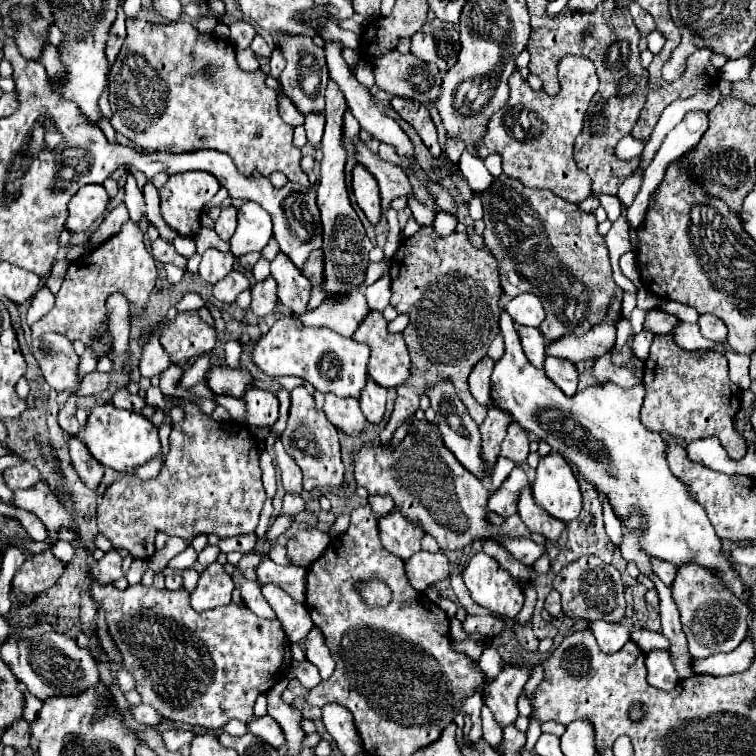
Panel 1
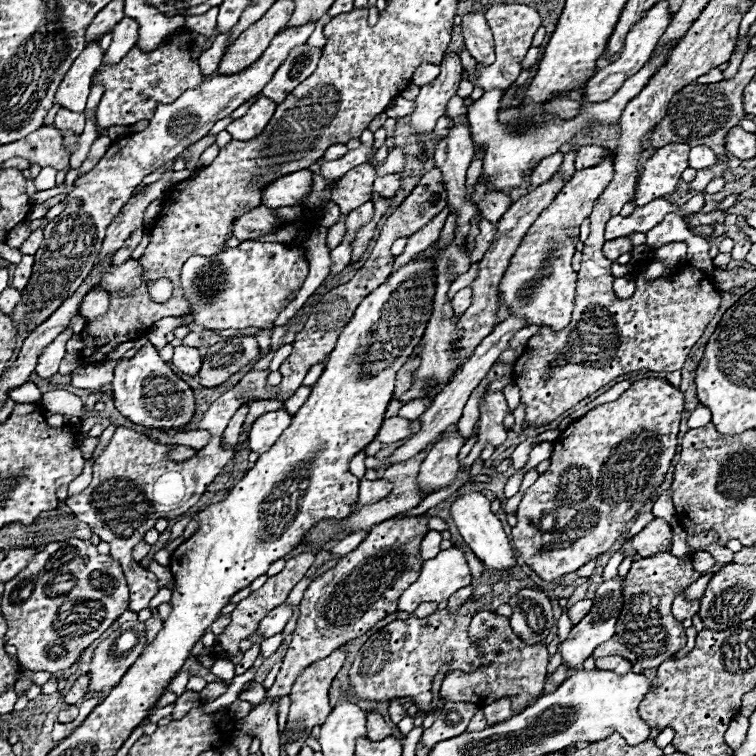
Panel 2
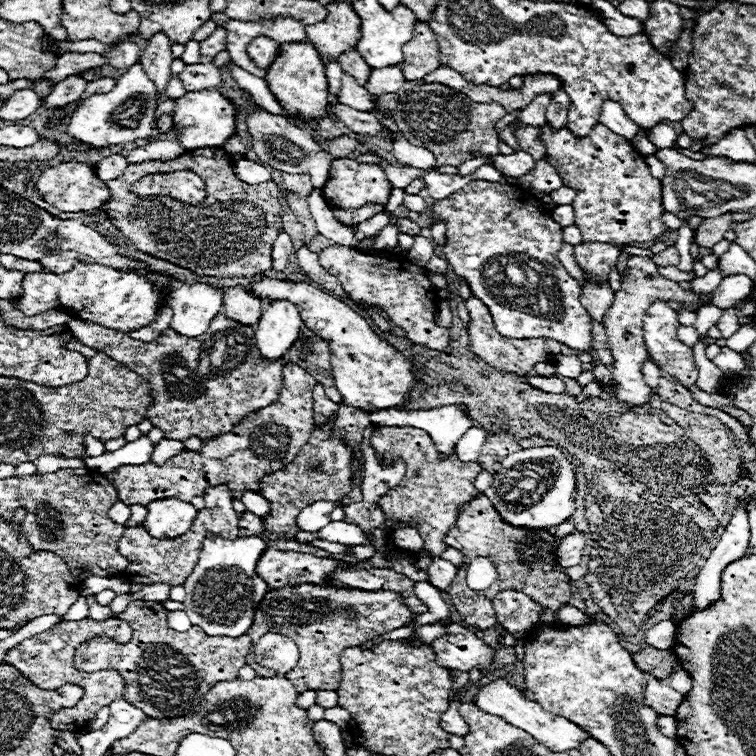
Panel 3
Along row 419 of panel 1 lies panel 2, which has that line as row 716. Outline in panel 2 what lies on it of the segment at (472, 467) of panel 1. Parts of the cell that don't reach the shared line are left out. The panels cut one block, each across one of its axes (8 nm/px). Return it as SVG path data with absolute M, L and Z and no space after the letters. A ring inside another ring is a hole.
M446 702L438 712L436 720L430 728L422 734L422 746L432 750L440 740L448 740L452 736L460 736L460 732L466 732L466 726L470 722L470 716L474 716L476 704L468 702Z

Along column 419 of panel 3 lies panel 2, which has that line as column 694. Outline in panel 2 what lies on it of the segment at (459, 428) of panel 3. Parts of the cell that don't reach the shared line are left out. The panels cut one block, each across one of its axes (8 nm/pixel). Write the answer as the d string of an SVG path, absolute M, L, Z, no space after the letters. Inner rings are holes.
M698 406L698 408L690 414L690 418L688 418L688 428L700 428L700 426L706 426L710 420L712 420L712 416L710 416L708 408Z

